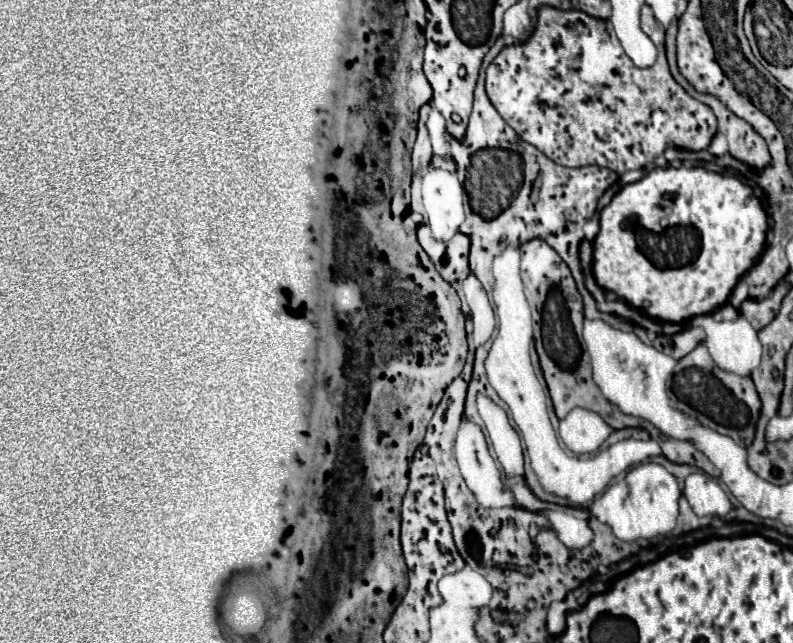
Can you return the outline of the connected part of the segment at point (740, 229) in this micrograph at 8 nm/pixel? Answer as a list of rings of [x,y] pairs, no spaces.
[[[654,168],[650,170],[642,180],[634,182],[634,184],[626,184],[614,198],[612,202],[600,212],[600,232],[594,238],[592,246],[594,246],[594,260],[592,260],[592,270],[594,270],[594,278],[598,282],[598,286],[602,286],[604,290],[614,292],[620,300],[624,300],[628,306],[632,308],[640,308],[656,320],[662,322],[672,322],[672,324],[680,324],[686,322],[694,316],[702,316],[702,314],[712,314],[716,312],[720,306],[724,306],[728,302],[730,292],[734,290],[734,286],[738,284],[740,276],[756,262],[756,258],[762,254],[764,250],[764,242],[766,242],[766,230],[768,230],[768,216],[764,212],[762,202],[754,196],[752,188],[744,186],[736,176],[720,176],[716,172],[708,172],[704,168]]]

